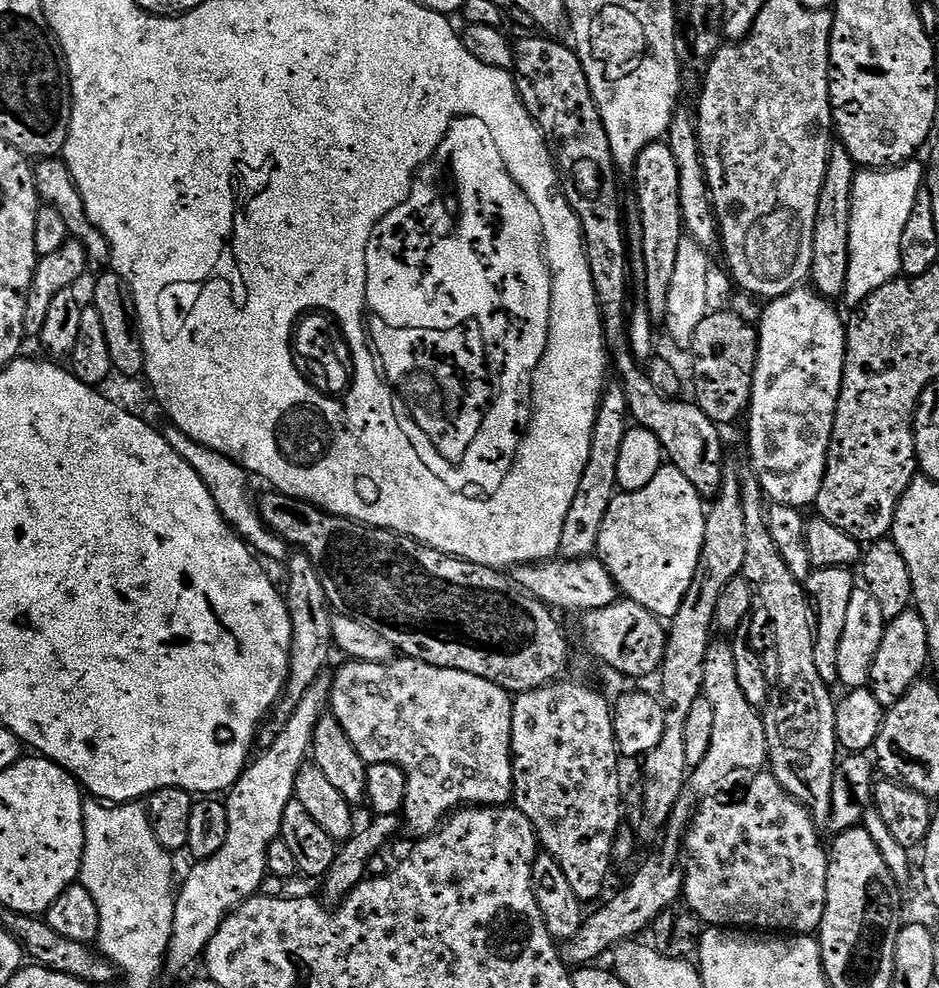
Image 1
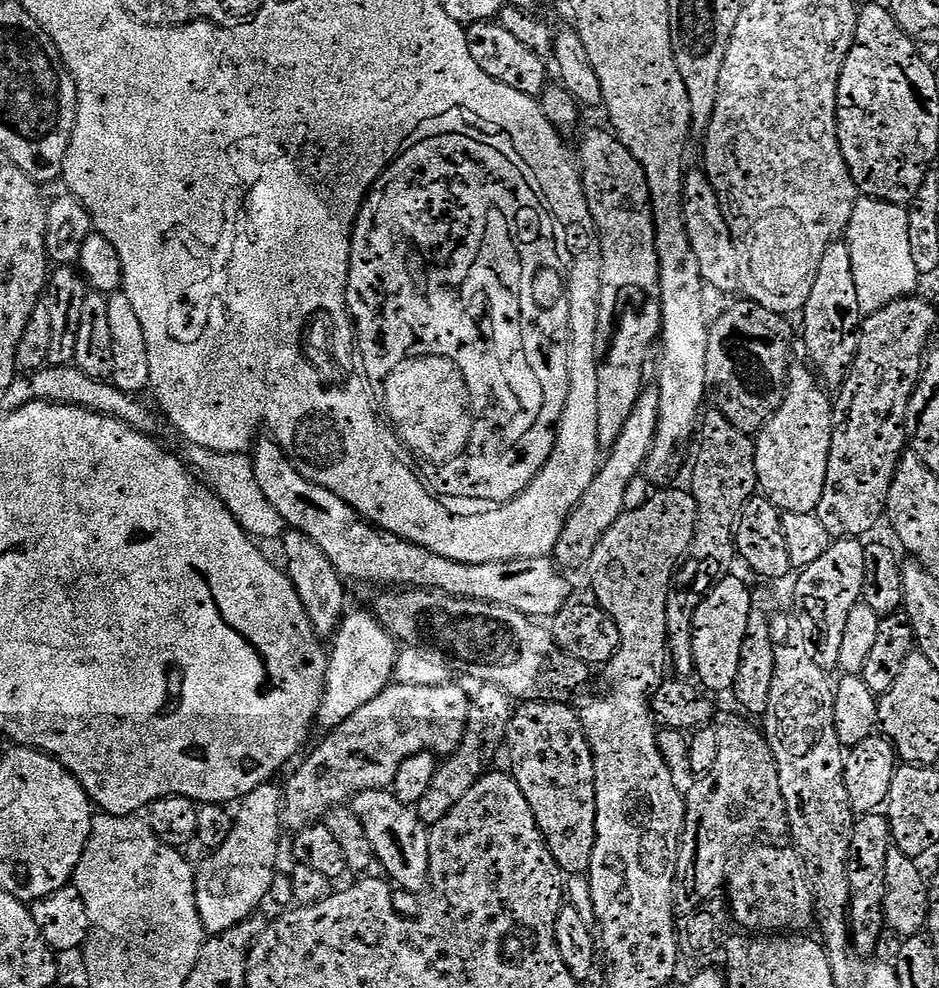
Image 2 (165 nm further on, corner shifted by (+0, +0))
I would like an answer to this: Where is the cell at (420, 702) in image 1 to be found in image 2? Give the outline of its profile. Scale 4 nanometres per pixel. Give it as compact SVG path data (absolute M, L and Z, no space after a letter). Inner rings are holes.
M395 682L389 684L376 698L366 702L366 706L350 714L350 718L346 718L342 726L331 729L325 735L328 737L308 757L305 755L295 765L296 773L282 784L283 827L292 828L291 830L307 828L309 824L323 821L333 804L351 801L358 792L375 788L391 789L396 768L406 762L406 758L420 752L430 752L440 758L448 756L458 747L467 728L469 701L469 693L464 693L456 682L438 686L402 686Z

